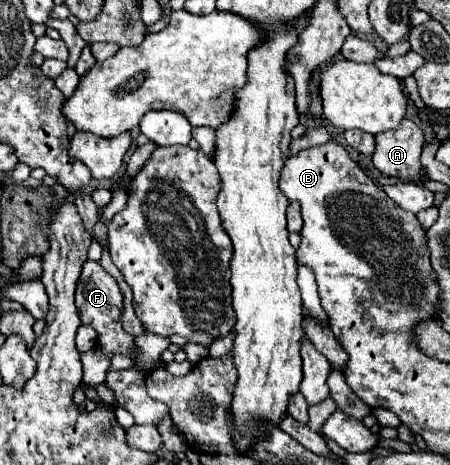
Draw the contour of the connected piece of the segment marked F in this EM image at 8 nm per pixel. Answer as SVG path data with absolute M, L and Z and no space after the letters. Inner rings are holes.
M87 260L83 264L83 272L79 276L79 282L77 282L77 292L75 292L75 306L79 310L79 318L81 318L81 324L87 324L91 326L95 332L97 332L97 344L101 348L101 352L111 358L115 354L123 354L127 356L131 362L133 362L133 368L137 370L143 370L143 372L151 372L151 370L157 370L163 366L163 362L155 362L149 370L145 368L139 368L137 362L135 362L135 356L139 354L137 346L135 346L135 336L131 336L129 332L123 330L121 326L121 314L123 314L123 292L119 288L119 284L115 282L115 278L105 272L105 268L95 262L95 260Z

